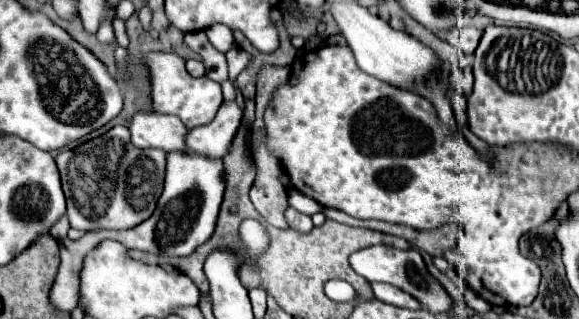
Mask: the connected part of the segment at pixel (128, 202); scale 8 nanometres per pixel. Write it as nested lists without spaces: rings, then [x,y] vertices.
[[[116,125],[108,133],[60,153],[56,163],[68,201],[70,225],[82,231],[130,229],[146,221],[156,209],[166,175],[166,151],[134,147],[124,125]]]

